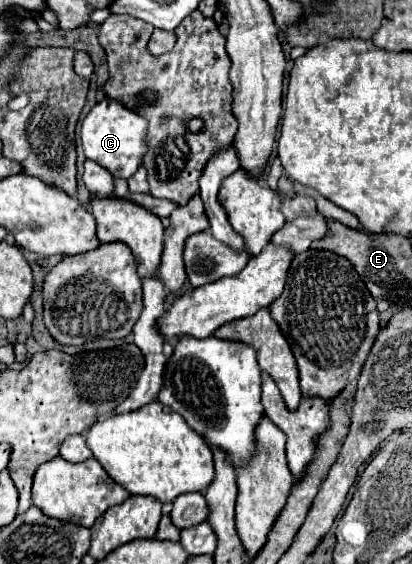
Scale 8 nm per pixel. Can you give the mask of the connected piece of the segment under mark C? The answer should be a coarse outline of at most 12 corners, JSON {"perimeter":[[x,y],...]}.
{"perimeter":[[105,96],[81,128],[85,156],[113,176],[141,166],[147,122]]}

